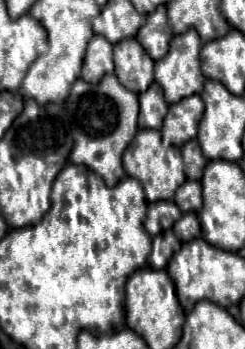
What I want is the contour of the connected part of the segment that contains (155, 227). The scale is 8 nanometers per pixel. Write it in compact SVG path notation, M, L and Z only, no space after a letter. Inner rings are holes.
M171 200L150 202L147 207L145 229L151 236L160 234L163 230L171 228L181 218L181 214L183 212Z

